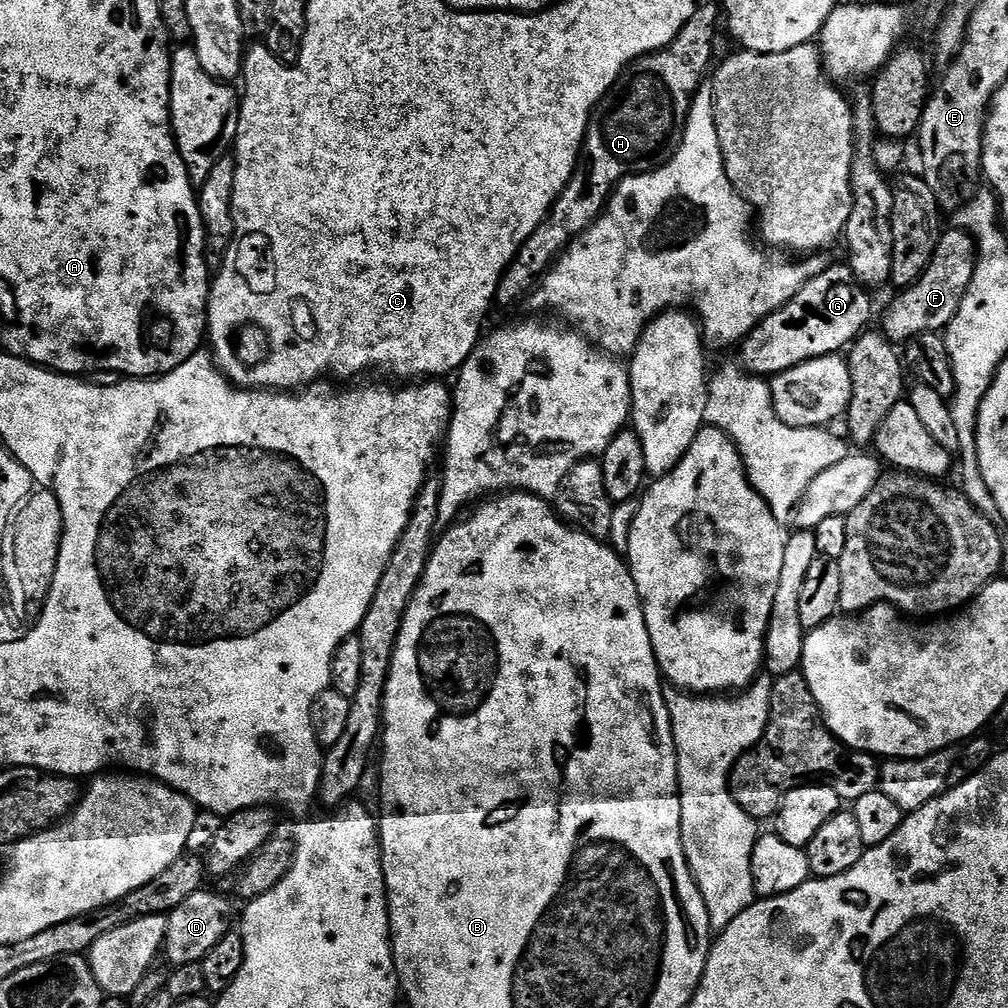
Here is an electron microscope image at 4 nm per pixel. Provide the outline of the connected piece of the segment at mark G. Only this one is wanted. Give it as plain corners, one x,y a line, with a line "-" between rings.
829,263
817,276
810,278
790,302
770,314
739,345
739,363
745,372
771,378
781,376
802,362
843,353
872,320
869,289
858,282
847,263

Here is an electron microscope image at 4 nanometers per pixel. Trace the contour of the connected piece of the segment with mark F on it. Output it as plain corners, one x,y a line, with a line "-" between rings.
955,226
941,231
940,241
930,258
930,264
909,288
903,289
900,296
888,308
884,316
882,331
893,342
907,342
923,332
943,333
948,323
958,314
958,306
962,306
962,298
966,298
966,290
970,290
970,282
974,278
976,265
976,242
971,234

